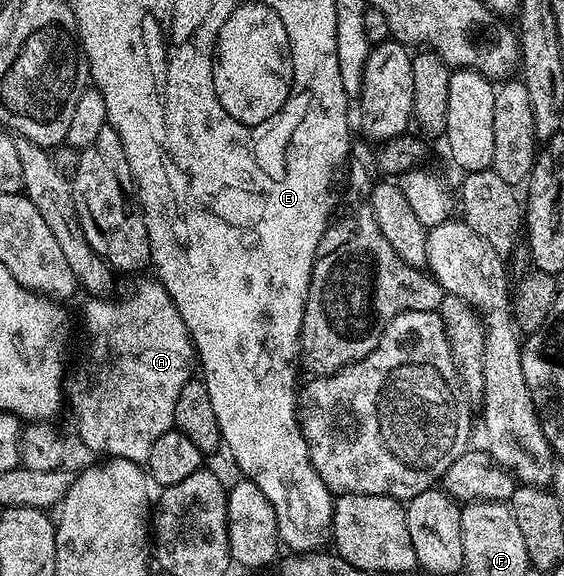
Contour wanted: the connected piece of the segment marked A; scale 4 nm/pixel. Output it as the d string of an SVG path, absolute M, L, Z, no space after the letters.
M149 277L144 279L136 288L132 295L125 299L112 299L113 297L88 297L84 303L84 335L88 338L88 348L84 351L84 360L76 367L76 376L70 379L70 407L76 410L76 431L80 434L80 439L92 451L101 451L104 457L128 458L132 462L141 465L147 464L150 457L150 449L154 449L154 441L162 437L162 433L173 430L174 427L174 405L178 405L178 393L182 393L182 387L194 378L194 371L198 363L196 349L192 345L192 338L188 335L186 325L166 289L160 284L159 279Z

